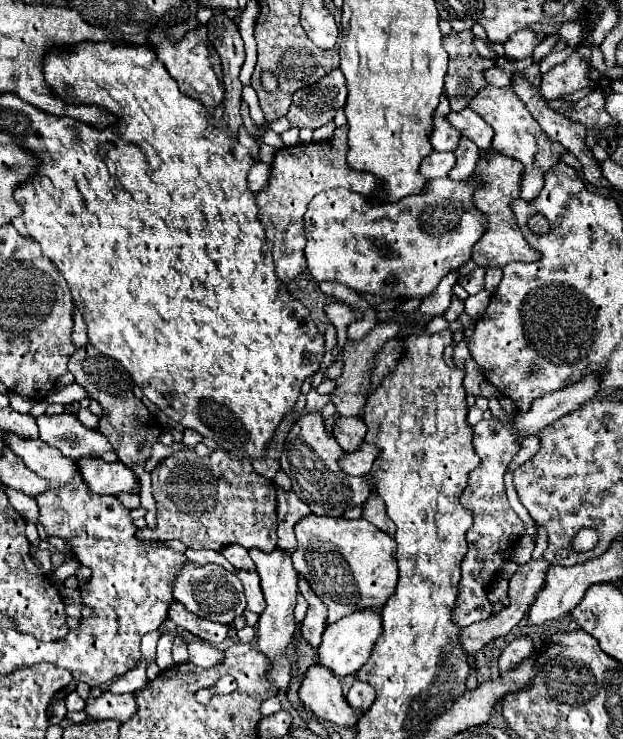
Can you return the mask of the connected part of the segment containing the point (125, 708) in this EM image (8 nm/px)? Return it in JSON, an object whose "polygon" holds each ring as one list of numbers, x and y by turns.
{"polygon":[[107,691,103,697,95,699,89,697,85,701,85,713,91,719,115,719,117,723,125,723,127,719,131,719,137,711,135,705,135,695,133,693,123,693,123,695,115,695,111,691]]}

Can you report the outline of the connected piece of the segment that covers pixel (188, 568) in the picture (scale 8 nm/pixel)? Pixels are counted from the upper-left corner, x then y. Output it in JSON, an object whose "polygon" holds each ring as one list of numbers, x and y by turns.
{"polygon":[[187,561,179,575,175,577,173,583,173,597,177,601,181,601,187,611,203,617,203,619,211,619,223,625,229,625,235,621,235,617,241,617,243,609,245,609,245,595,243,589,239,587,239,581,235,579,233,573,229,573,227,569,223,569,221,565,215,563,207,563,207,565,197,565]]}

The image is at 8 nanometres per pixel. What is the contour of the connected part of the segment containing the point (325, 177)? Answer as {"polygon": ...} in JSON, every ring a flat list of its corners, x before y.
{"polygon":[[337,127,335,135,329,141,323,143,299,143,293,147,283,147,275,153,271,165,269,165,269,183,265,189,255,193,255,201,259,207,259,221,265,227,267,239,273,243,273,261,275,261,275,275,289,283,299,273,307,269,305,263,305,223,303,216,307,211,307,203,323,189,333,187,345,187,349,191,355,191,363,195,365,199,373,199,377,191,381,191,385,185,371,173,355,171,347,163,347,131,349,127]]}

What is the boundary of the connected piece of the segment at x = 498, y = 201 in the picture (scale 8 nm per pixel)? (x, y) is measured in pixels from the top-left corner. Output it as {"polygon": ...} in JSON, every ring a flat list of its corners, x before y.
{"polygon":[[489,153,483,155,477,163,475,173,483,177,483,181,487,183,487,187,479,189,475,193,475,205,479,211,483,211,489,217,489,227,487,233,479,239,479,243,475,243,473,247,473,261,479,267,505,267,511,261,539,261,539,251,529,247,529,243,525,241,517,221,515,221,515,213,511,211,511,203,515,199,519,199,521,193,521,175,523,175,525,167,523,163,501,155,501,153]]}

